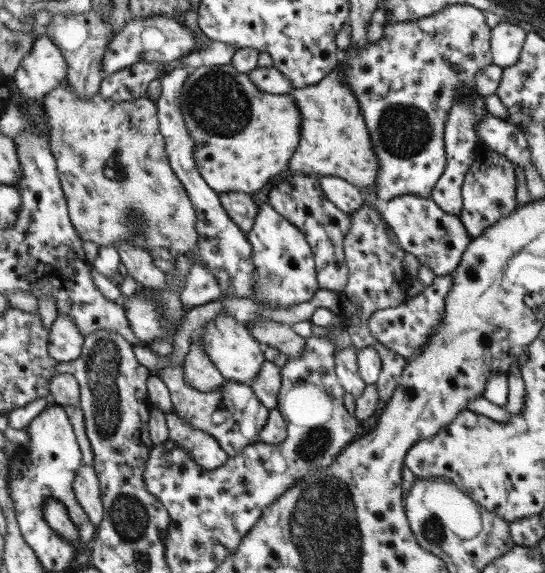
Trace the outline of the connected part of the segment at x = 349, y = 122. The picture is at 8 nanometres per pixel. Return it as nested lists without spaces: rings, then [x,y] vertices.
[[[344,68],[333,69],[320,83],[295,88],[292,94],[302,112],[301,145],[290,162],[289,169],[295,173],[321,178],[338,176],[362,191],[366,187],[377,187],[379,157],[374,153],[373,140],[366,123],[359,99],[345,82]]]

